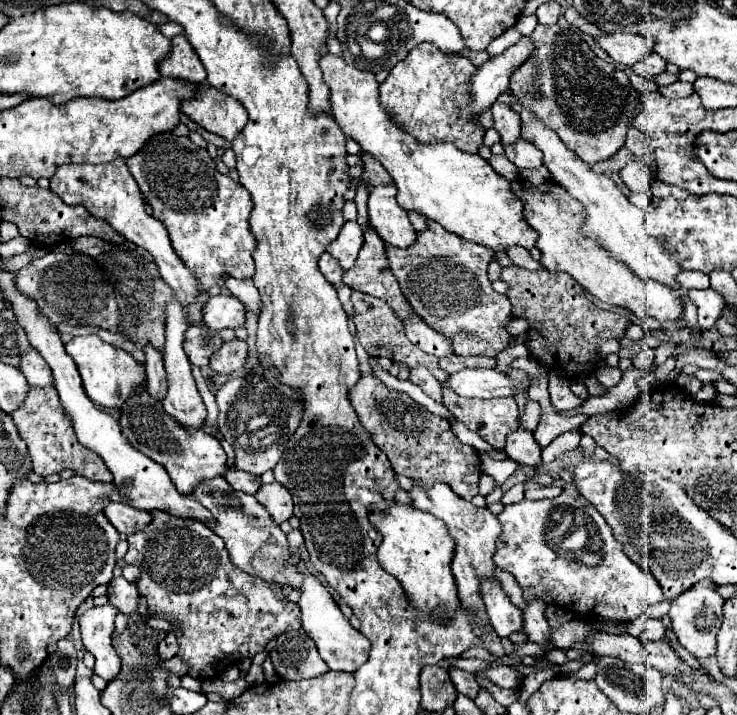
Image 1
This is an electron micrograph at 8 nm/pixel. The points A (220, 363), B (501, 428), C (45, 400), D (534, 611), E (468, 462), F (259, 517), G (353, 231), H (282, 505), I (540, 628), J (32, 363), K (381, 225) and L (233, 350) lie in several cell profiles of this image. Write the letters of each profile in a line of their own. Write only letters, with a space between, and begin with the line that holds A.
A L
B
C
D I
E
F
G
H
J
K

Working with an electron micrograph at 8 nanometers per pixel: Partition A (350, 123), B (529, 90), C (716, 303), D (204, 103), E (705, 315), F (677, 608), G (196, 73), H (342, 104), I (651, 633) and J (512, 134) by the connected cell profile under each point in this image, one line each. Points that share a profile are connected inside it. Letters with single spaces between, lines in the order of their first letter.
A H
B
C E
D
F
G
I
J

